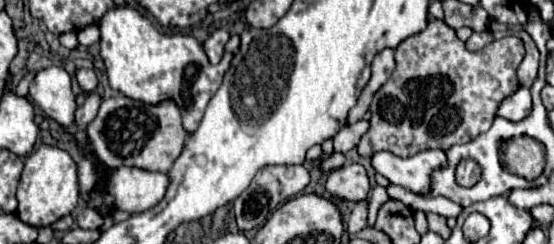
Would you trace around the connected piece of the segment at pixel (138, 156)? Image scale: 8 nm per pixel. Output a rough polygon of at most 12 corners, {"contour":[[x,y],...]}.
{"contour":[[103,99],[87,135],[111,169],[169,171],[189,133],[173,99]]}

